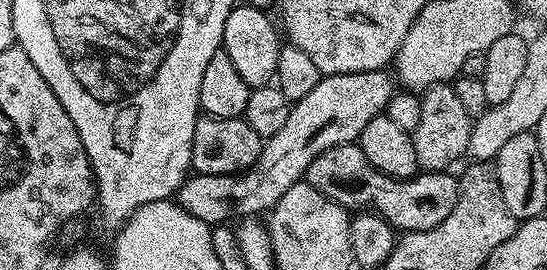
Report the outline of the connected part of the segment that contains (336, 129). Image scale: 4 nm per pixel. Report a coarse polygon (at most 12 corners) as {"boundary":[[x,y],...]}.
{"boundary":[[381,70],[322,76],[252,167],[188,174],[179,207],[259,217],[386,112]]}

